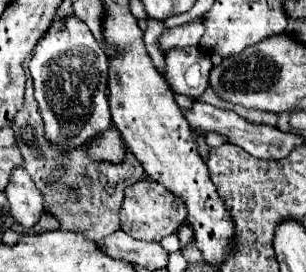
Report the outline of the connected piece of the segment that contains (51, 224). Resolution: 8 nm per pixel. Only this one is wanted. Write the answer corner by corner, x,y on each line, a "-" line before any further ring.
43,214
41,216
41,220
31,228
31,232
47,232
47,230
57,230
59,228
59,224
57,224
57,220
53,218
53,216
49,216
49,214

